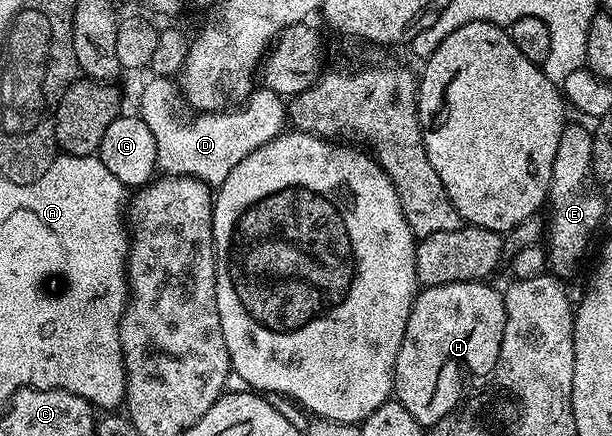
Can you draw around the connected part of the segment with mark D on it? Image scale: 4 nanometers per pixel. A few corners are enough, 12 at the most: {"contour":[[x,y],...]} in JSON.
{"contour":[[155,77],[136,111],[166,149],[167,176],[222,184],[283,132],[285,100],[260,87],[243,107],[175,113]]}

